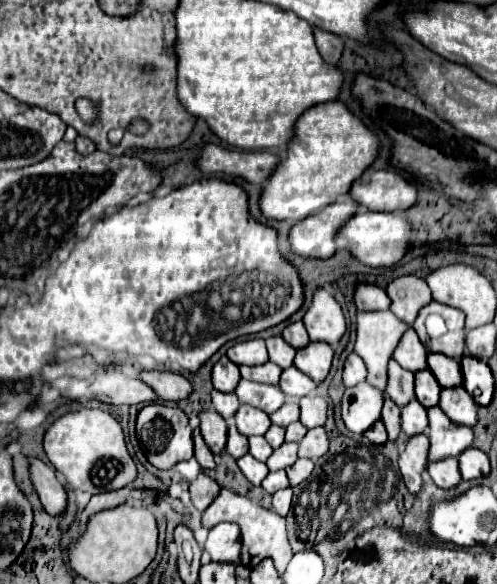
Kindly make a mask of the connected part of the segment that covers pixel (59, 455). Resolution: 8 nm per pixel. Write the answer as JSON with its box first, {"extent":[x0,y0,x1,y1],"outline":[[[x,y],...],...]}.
{"extent":[43,409,137,495],"outline":[[[79,409],[59,417],[43,437],[43,449],[55,471],[65,477],[71,489],[81,489],[91,495],[127,487],[137,467],[125,447],[123,431],[117,419],[101,409]]]}

